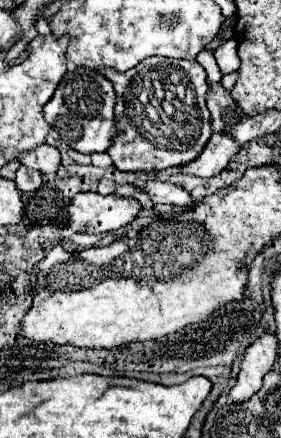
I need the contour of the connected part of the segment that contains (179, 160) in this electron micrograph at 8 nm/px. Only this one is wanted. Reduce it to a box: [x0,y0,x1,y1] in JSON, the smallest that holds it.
[99,56,211,172]

